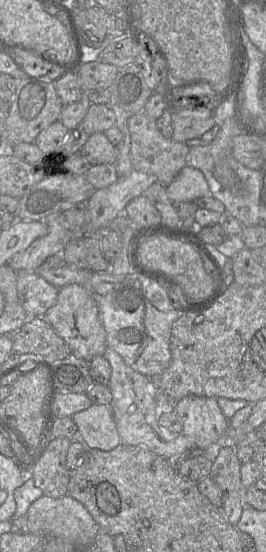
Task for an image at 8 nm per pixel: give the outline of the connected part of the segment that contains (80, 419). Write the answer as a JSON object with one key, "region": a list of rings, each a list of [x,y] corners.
{"region":[[[92,404],[72,416],[79,430],[79,439],[89,448],[110,451],[121,444],[111,405]]]}

